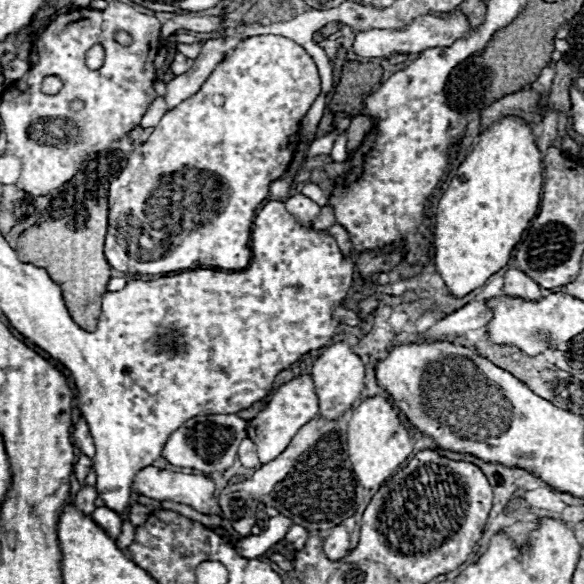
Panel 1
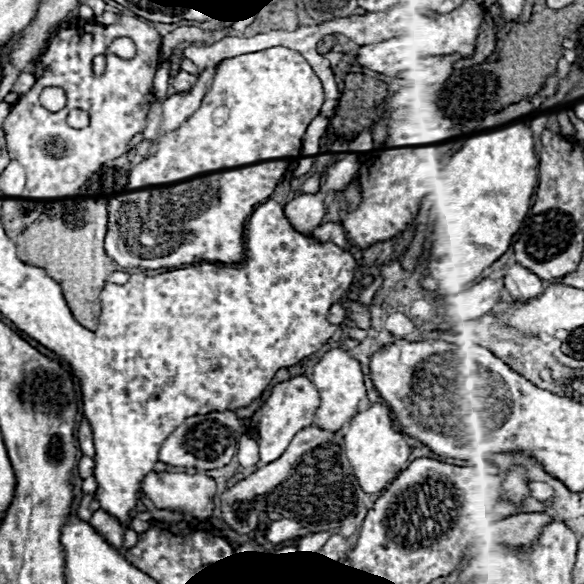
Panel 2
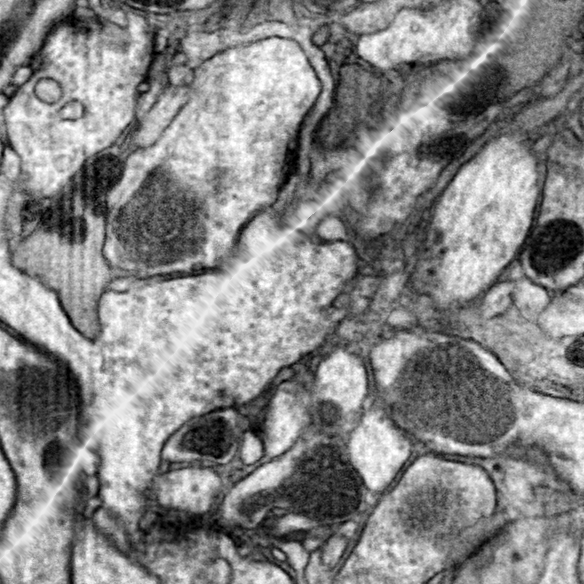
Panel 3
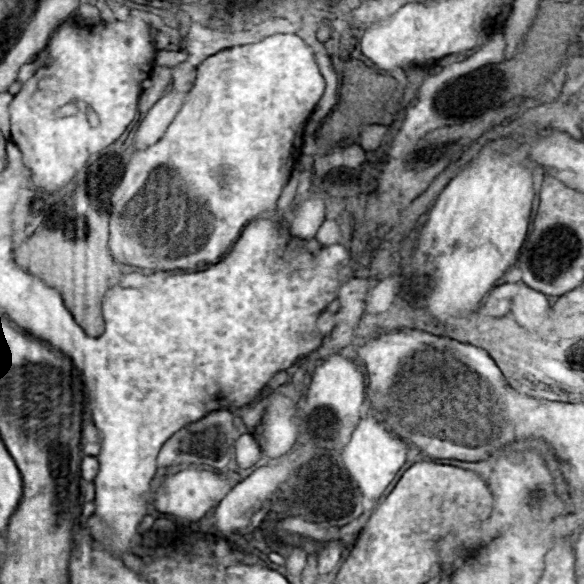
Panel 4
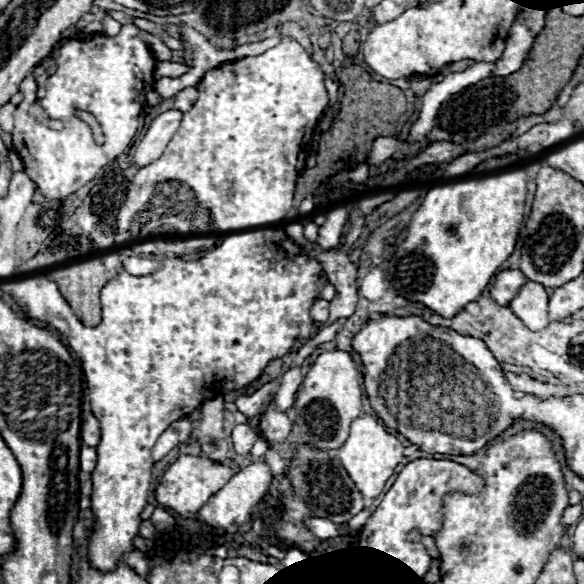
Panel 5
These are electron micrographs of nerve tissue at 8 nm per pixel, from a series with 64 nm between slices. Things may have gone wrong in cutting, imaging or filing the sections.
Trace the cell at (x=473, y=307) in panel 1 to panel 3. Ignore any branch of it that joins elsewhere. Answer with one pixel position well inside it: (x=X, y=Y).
(x=499, y=298)

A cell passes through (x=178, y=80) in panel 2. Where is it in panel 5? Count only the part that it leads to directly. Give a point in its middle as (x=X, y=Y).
(x=185, y=100)

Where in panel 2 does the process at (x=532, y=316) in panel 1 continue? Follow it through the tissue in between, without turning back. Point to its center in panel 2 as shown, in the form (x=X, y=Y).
(x=561, y=307)

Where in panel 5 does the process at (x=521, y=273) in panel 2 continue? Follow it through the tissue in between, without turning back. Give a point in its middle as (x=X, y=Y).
(x=532, y=304)

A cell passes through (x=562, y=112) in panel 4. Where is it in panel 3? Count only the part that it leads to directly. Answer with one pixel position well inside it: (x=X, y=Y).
(x=573, y=120)

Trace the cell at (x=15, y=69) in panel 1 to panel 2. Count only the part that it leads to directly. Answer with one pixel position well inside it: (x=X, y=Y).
(x=25, y=82)

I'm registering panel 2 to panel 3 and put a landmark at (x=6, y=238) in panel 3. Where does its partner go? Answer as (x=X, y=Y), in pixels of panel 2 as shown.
(x=8, y=230)

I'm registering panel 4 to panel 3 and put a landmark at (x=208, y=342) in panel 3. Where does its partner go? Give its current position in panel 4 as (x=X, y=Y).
(x=205, y=346)

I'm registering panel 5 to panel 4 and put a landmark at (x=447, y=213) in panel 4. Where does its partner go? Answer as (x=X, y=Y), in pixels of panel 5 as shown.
(x=442, y=196)

